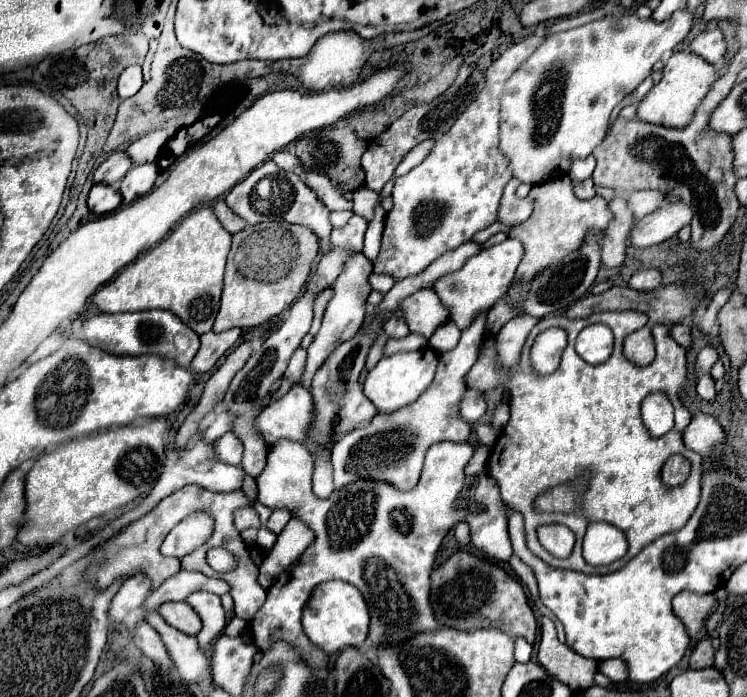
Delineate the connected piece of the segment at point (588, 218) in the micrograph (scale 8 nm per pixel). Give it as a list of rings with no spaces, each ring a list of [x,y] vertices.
[[[569,177],[553,179],[543,185],[537,185],[527,195],[533,201],[533,213],[527,221],[519,223],[517,227],[509,229],[509,237],[515,237],[523,243],[525,255],[517,267],[515,281],[519,283],[531,283],[541,271],[545,271],[549,265],[561,261],[569,253],[577,251],[585,235],[591,231],[605,231],[609,221],[613,219],[613,213],[609,211],[609,205],[603,197],[595,195],[593,199],[577,199],[573,193],[573,185]]]

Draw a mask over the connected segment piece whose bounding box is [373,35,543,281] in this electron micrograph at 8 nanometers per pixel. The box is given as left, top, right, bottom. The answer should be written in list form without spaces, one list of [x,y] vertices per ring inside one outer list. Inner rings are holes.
[[[529,35],[493,61],[485,71],[485,89],[477,95],[473,105],[435,141],[431,153],[415,169],[395,179],[395,205],[385,219],[381,253],[373,261],[375,273],[387,273],[395,281],[417,275],[443,253],[471,241],[477,231],[497,221],[501,195],[511,179],[505,157],[499,153],[499,97],[505,81],[541,41],[543,37]]]

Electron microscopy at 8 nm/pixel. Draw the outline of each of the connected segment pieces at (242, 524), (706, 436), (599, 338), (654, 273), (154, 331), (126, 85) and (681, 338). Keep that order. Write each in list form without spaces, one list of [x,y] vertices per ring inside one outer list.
[[[241,507],[241,509],[237,509],[235,513],[235,527],[239,529],[239,531],[243,531],[243,529],[249,529],[249,527],[255,527],[255,529],[259,529],[259,515],[257,515],[257,511],[253,509],[253,507]]]
[[[695,413],[693,423],[683,431],[683,441],[689,449],[705,457],[705,453],[709,453],[713,445],[719,445],[721,441],[725,441],[725,433],[713,415]]]
[[[591,324],[577,337],[577,353],[591,365],[601,365],[613,353],[614,337],[611,329],[603,324]]]
[[[639,269],[637,273],[633,273],[633,277],[629,279],[629,287],[635,289],[635,291],[641,291],[641,293],[647,293],[647,291],[655,291],[659,289],[663,283],[661,283],[661,273],[657,269]]]
[[[139,311],[139,313],[99,313],[83,321],[79,339],[87,341],[93,347],[103,349],[113,355],[143,355],[157,353],[161,357],[175,359],[181,367],[189,367],[191,359],[199,349],[199,335],[193,333],[177,315],[169,311]]]
[[[133,65],[133,67],[127,67],[123,73],[121,73],[121,77],[119,77],[119,87],[117,87],[117,91],[119,91],[119,97],[121,99],[129,99],[129,97],[133,97],[139,89],[141,89],[141,85],[143,85],[143,75],[141,75],[141,67],[137,65]]]
[[[675,325],[675,327],[669,327],[669,331],[673,333],[673,339],[681,345],[681,347],[689,347],[689,343],[691,343],[691,329],[689,329],[689,325]]]

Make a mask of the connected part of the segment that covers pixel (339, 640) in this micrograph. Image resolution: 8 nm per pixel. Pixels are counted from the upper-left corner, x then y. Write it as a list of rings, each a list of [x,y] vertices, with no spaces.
[[[339,579],[317,585],[303,613],[303,629],[307,637],[329,655],[339,653],[345,647],[361,647],[369,631],[369,609],[361,591]]]

